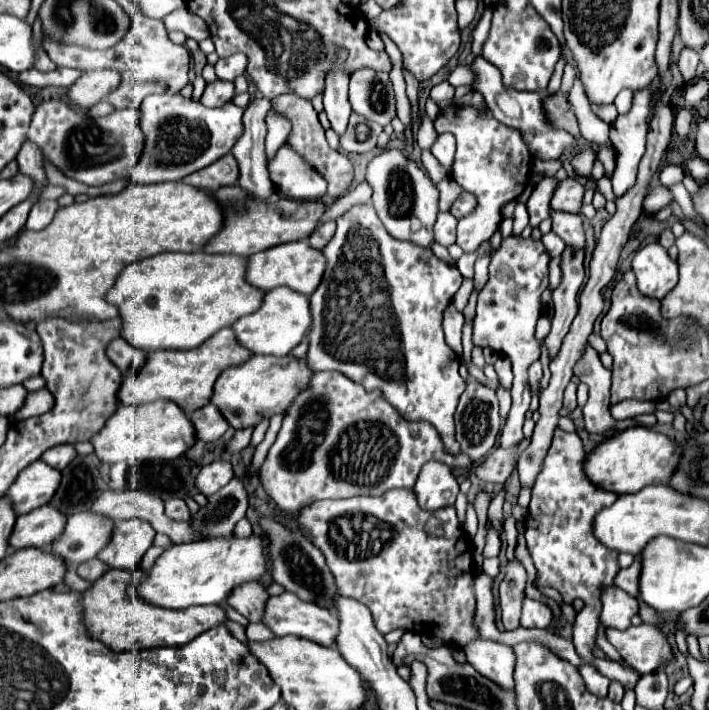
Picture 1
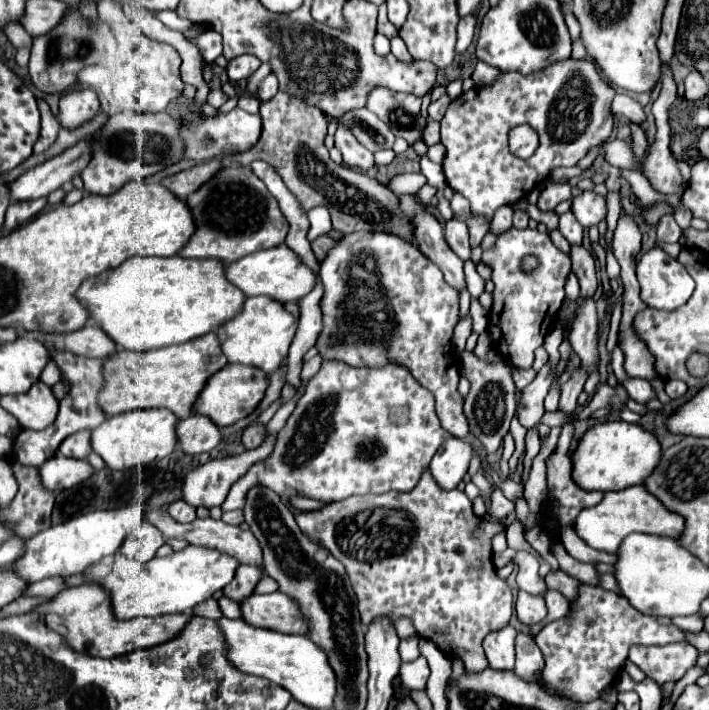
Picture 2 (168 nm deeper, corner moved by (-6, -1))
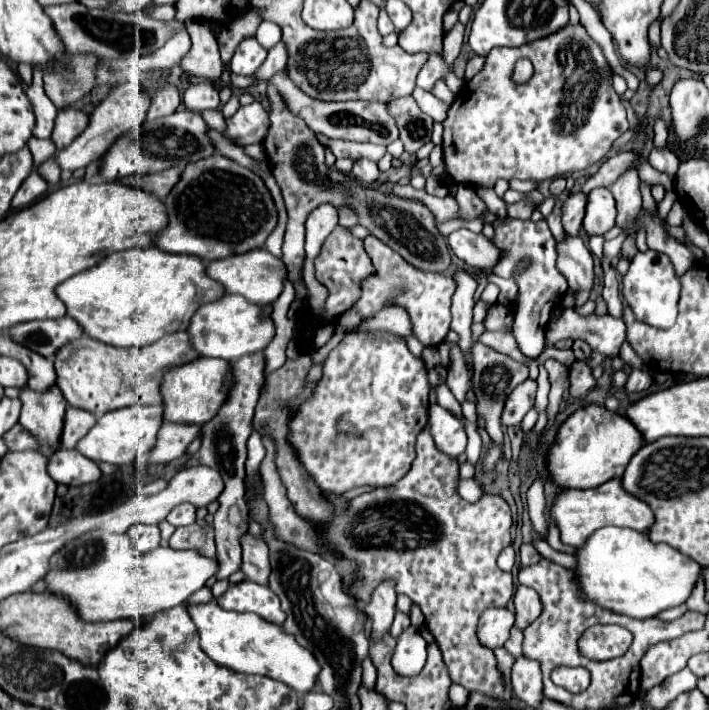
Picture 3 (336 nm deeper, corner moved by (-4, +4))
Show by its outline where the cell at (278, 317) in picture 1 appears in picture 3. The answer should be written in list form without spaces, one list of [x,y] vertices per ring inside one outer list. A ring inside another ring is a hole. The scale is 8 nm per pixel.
[[[226,294],[216,302],[200,306],[190,322],[188,332],[190,342],[194,344],[194,350],[198,350],[200,356],[212,356],[222,358],[226,362],[236,362],[242,356],[250,356],[254,352],[264,350],[272,342],[276,326],[272,316],[266,312],[266,306],[252,304],[238,294]]]

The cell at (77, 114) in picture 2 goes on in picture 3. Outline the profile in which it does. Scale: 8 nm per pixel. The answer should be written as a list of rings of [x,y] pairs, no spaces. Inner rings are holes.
[[[60,108],[56,116],[56,128],[52,132],[52,140],[56,142],[56,148],[68,146],[82,130],[88,126],[88,114],[82,108]]]

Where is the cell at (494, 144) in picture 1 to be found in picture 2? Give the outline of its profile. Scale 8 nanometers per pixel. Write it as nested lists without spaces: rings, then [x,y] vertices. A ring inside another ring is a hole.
[[[564,59],[560,63],[548,65],[544,71],[522,75],[516,71],[500,73],[490,85],[472,87],[454,99],[442,119],[442,145],[446,147],[446,157],[442,169],[446,183],[470,201],[470,209],[476,215],[492,217],[500,205],[514,205],[530,189],[534,189],[542,179],[550,175],[556,167],[574,167],[586,153],[606,141],[614,127],[614,115],[610,111],[616,89],[600,75],[596,63],[590,59]],[[528,123],[540,137],[540,145],[530,159],[520,159],[508,151],[508,131],[516,125]]]

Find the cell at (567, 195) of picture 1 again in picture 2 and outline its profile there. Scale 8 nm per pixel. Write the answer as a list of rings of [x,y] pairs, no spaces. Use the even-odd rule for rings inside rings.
[[[584,191],[572,199],[572,211],[584,229],[598,225],[606,217],[606,197],[594,191]]]

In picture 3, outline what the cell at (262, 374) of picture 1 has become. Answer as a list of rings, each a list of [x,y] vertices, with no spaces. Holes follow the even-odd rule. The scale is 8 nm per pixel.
[[[200,356],[192,364],[168,370],[162,382],[166,420],[184,422],[184,424],[204,424],[212,420],[228,400],[228,384],[226,384],[228,372],[230,364],[226,360],[206,358],[206,356]]]

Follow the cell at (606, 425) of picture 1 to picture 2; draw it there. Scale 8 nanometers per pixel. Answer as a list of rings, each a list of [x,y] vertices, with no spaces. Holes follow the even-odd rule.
[[[586,297],[580,307],[576,309],[576,317],[572,323],[572,331],[570,331],[570,345],[572,349],[578,353],[578,357],[582,359],[582,367],[588,369],[588,373],[598,369],[598,325],[596,325],[596,301],[592,297]]]

